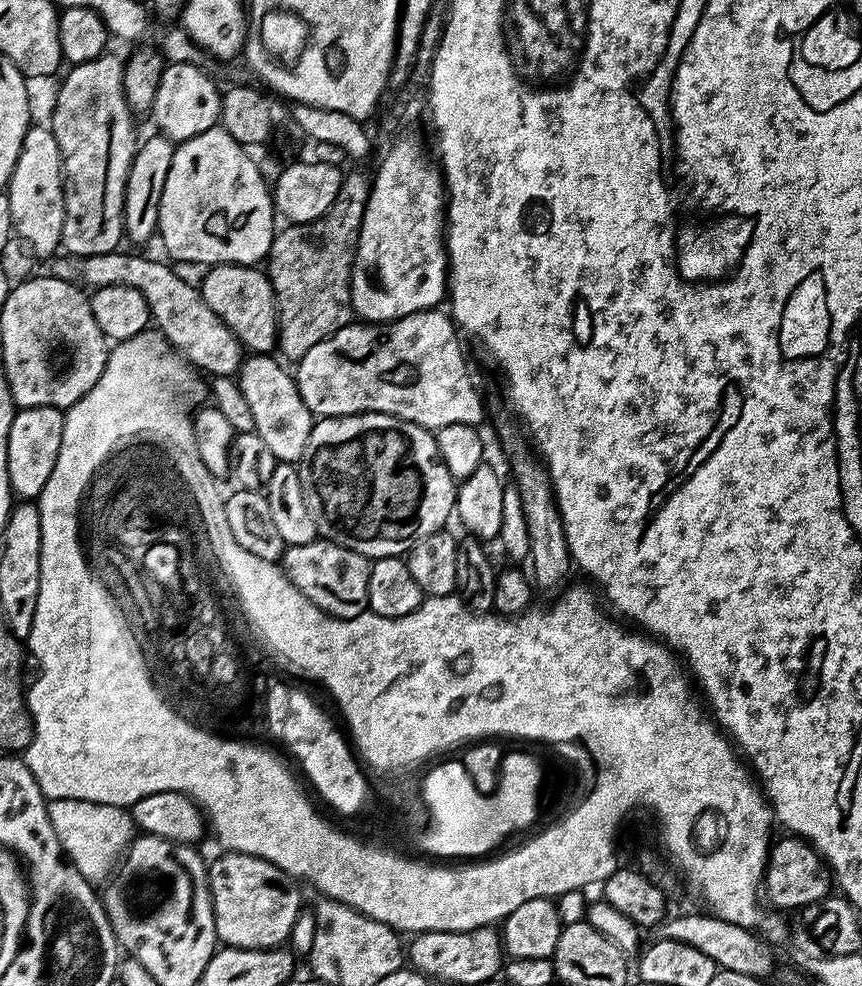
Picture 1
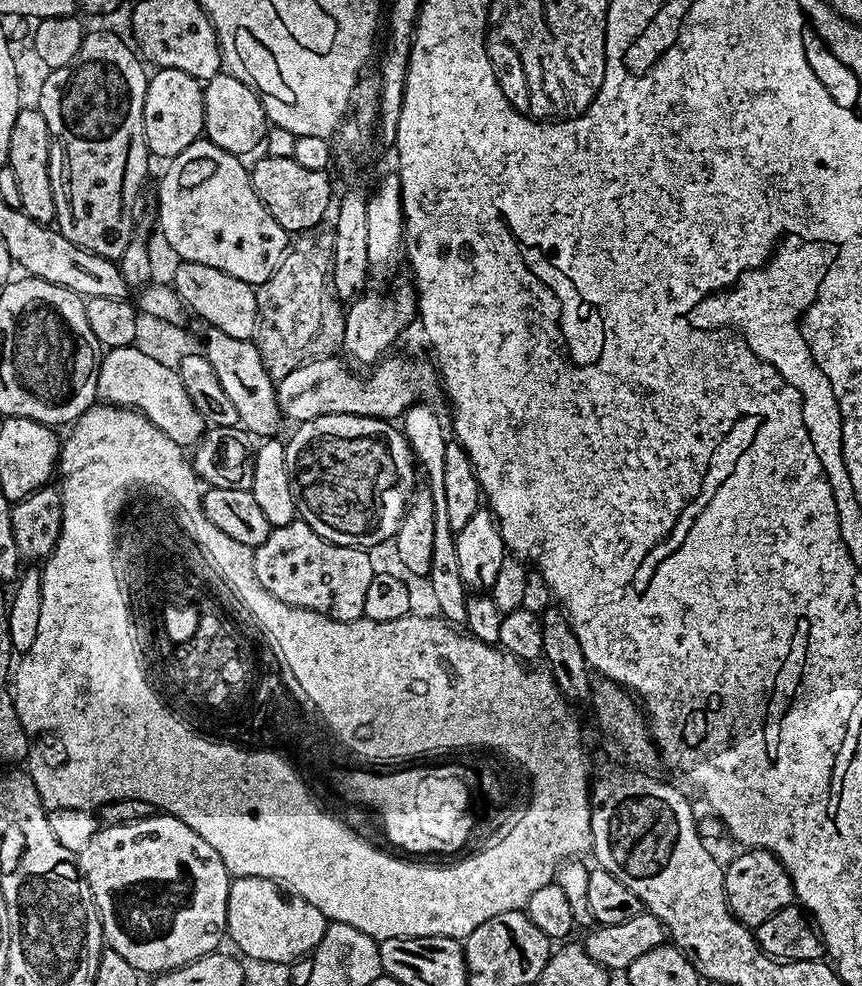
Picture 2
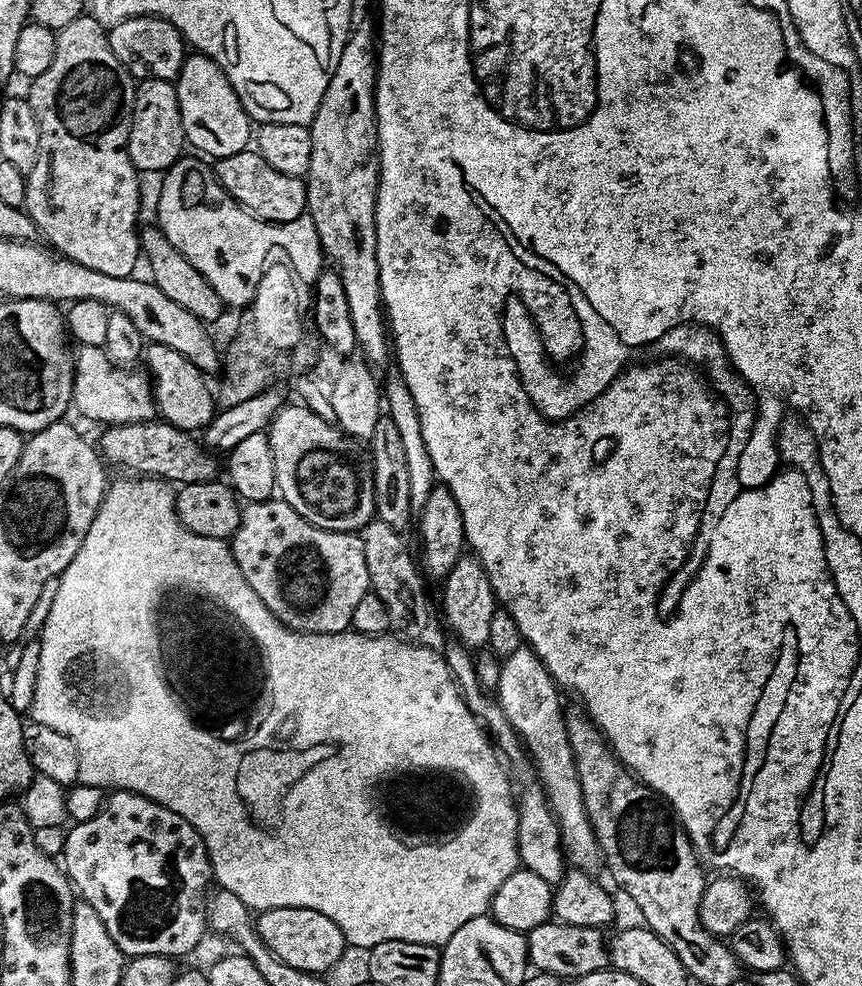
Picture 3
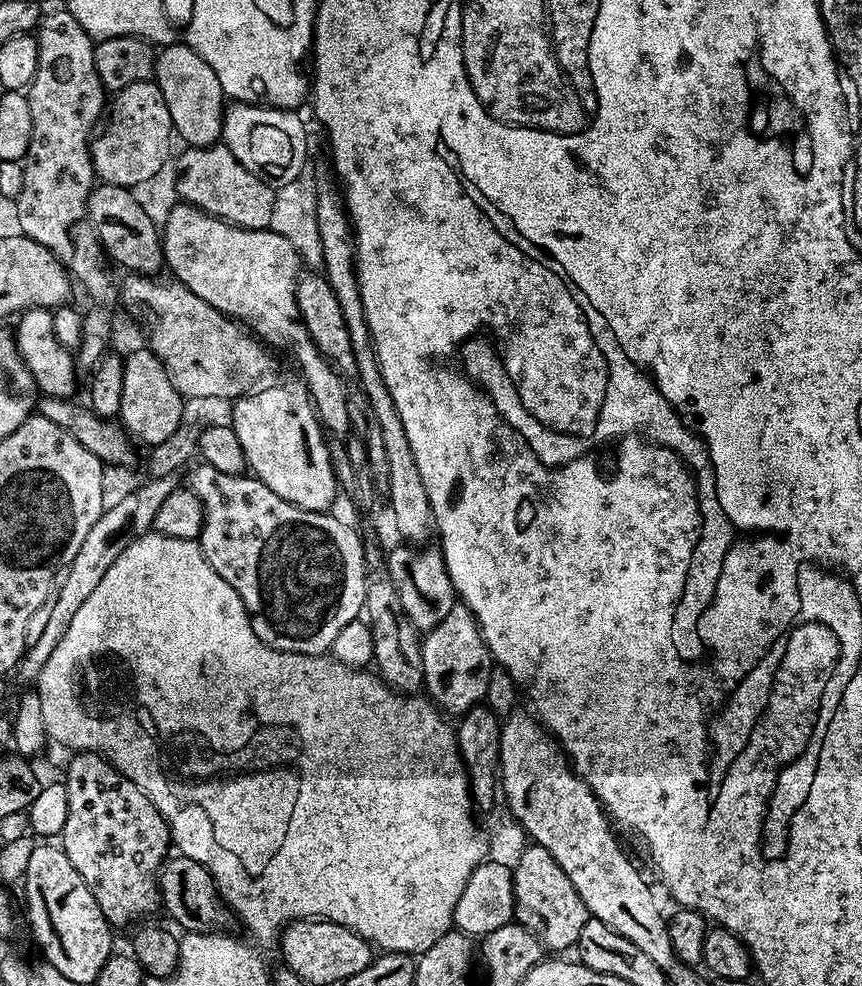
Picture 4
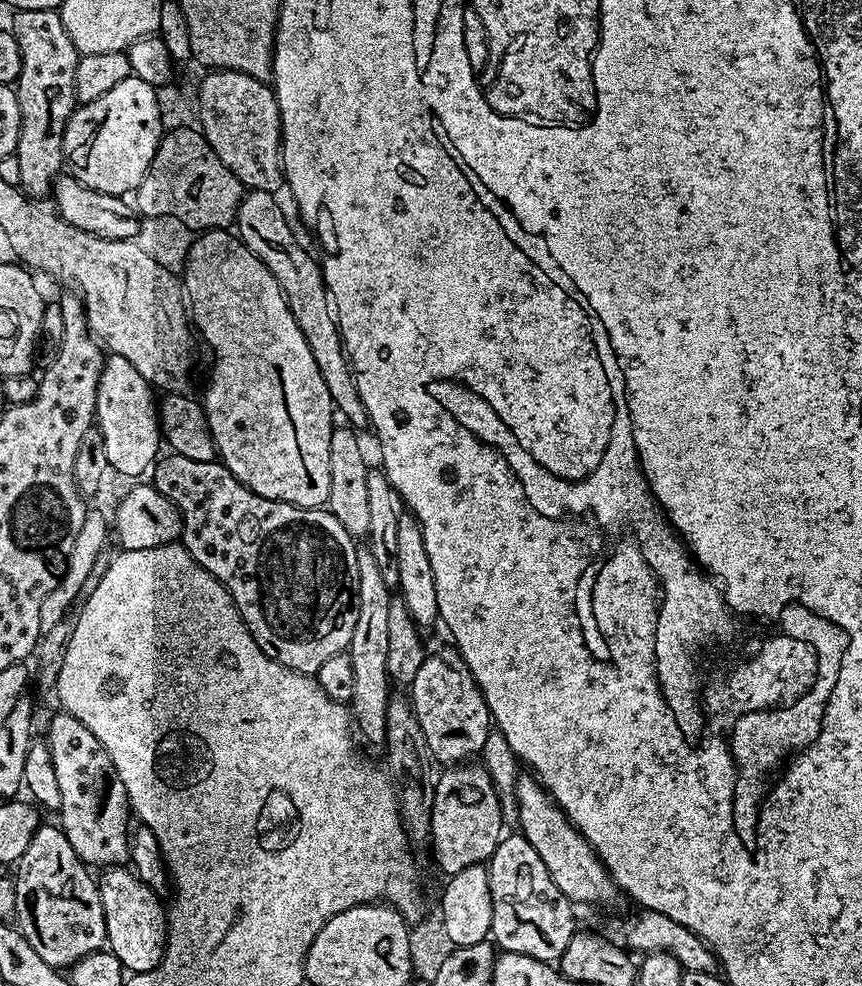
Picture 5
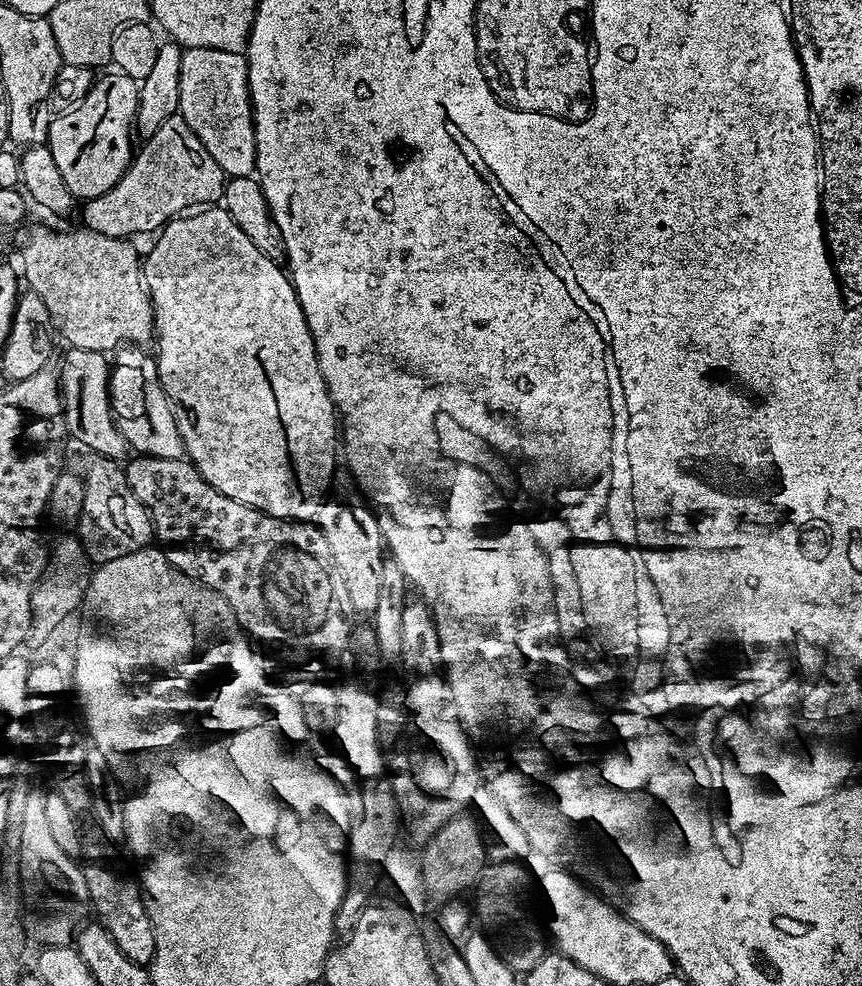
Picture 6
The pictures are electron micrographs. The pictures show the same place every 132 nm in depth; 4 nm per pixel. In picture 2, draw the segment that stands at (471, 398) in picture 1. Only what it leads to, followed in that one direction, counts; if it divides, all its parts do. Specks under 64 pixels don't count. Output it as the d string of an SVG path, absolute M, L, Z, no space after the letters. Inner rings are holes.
M336 354L325 355L319 360L298 366L298 370L290 370L286 378L275 381L276 401L281 417L291 422L313 420L326 414L377 416L379 420L389 422L403 417L413 404L427 401L430 398L427 396L438 392L438 373L427 359L415 360L412 356L392 355L385 355L369 371L373 372L361 380L352 376L346 366L348 364Z

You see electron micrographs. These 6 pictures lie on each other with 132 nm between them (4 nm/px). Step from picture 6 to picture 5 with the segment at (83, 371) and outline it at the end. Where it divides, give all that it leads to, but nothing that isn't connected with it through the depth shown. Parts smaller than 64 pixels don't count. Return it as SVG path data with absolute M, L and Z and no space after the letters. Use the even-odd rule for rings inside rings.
M109 353L105 357L96 391L94 420L105 440L108 466L127 478L140 478L155 465L161 455L160 444L162 448L158 396L129 360L120 355Z

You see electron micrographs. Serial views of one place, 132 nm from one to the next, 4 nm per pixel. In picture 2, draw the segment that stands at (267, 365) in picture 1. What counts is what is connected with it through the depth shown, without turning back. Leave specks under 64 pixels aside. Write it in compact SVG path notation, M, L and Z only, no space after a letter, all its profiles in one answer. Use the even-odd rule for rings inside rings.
M205 327L202 336L202 355L214 368L218 382L222 382L222 390L226 390L226 398L230 398L234 410L238 410L238 418L245 433L256 438L272 438L282 425L280 407L276 401L276 385L272 375L260 357L252 340L230 338L230 334L222 334L222 330Z

